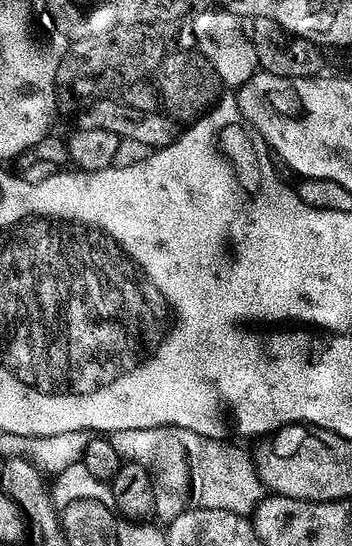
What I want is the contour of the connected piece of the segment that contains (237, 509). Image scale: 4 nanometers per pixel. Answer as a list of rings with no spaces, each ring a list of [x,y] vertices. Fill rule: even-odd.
[[[155,427],[154,429],[126,429],[111,432],[110,440],[121,460],[137,463],[152,477],[156,492],[155,518],[167,521],[178,517],[190,506],[188,494],[192,491],[192,471],[196,471],[197,507],[217,507],[233,511],[236,515],[251,516],[262,498],[262,484],[253,470],[249,456],[231,451],[228,445],[220,445],[216,451],[216,463],[204,459],[201,440],[194,433],[181,427]]]

